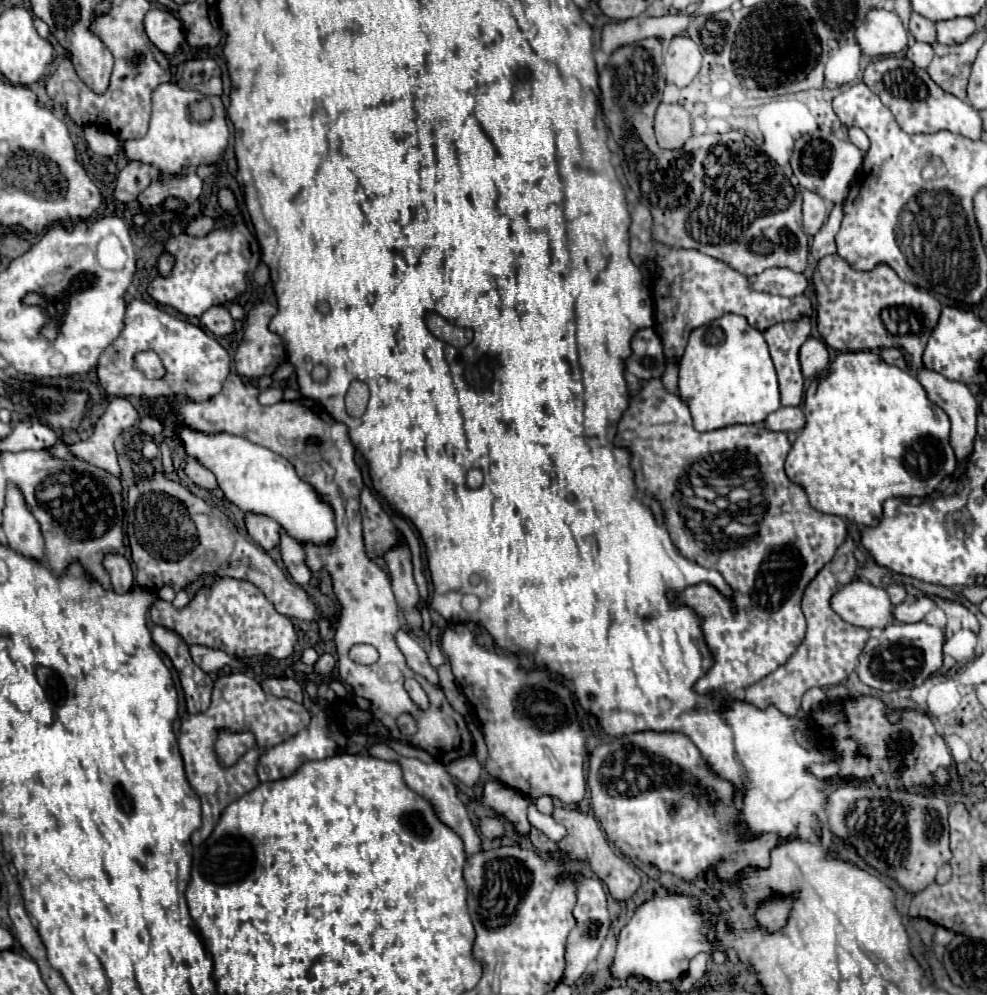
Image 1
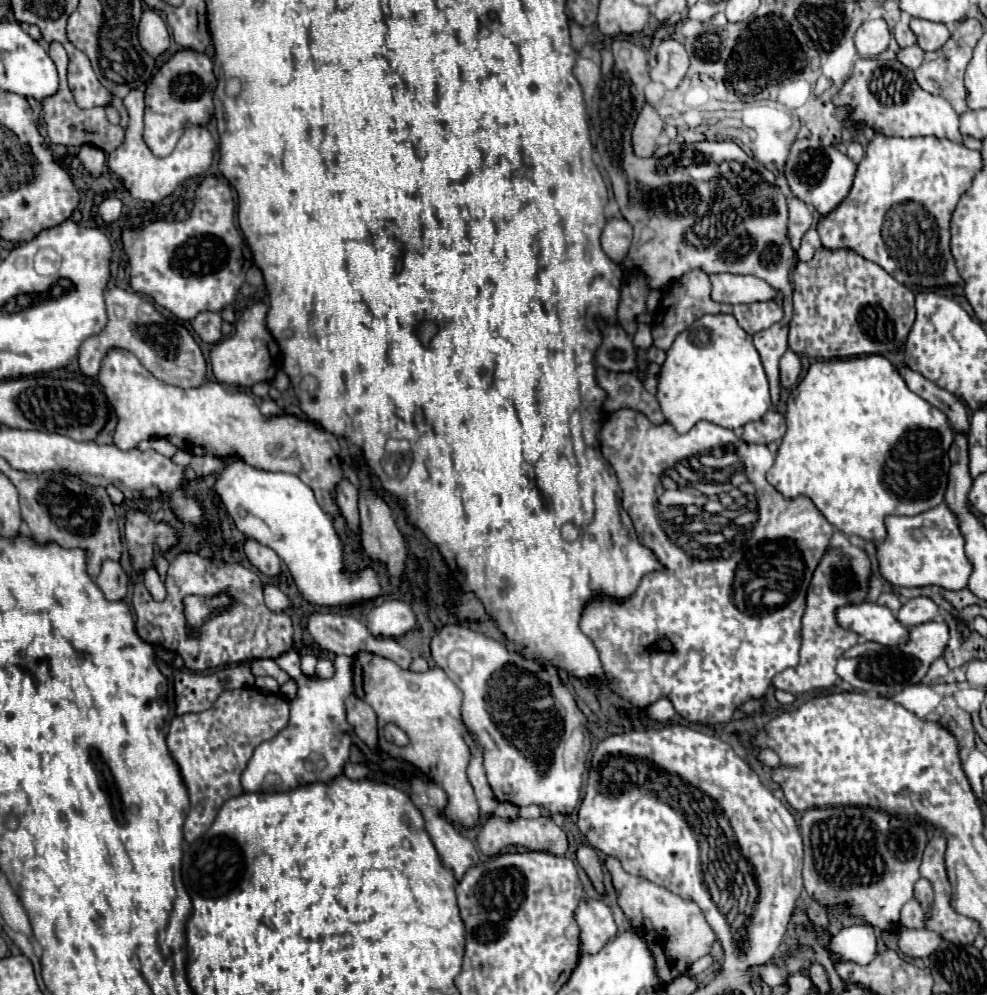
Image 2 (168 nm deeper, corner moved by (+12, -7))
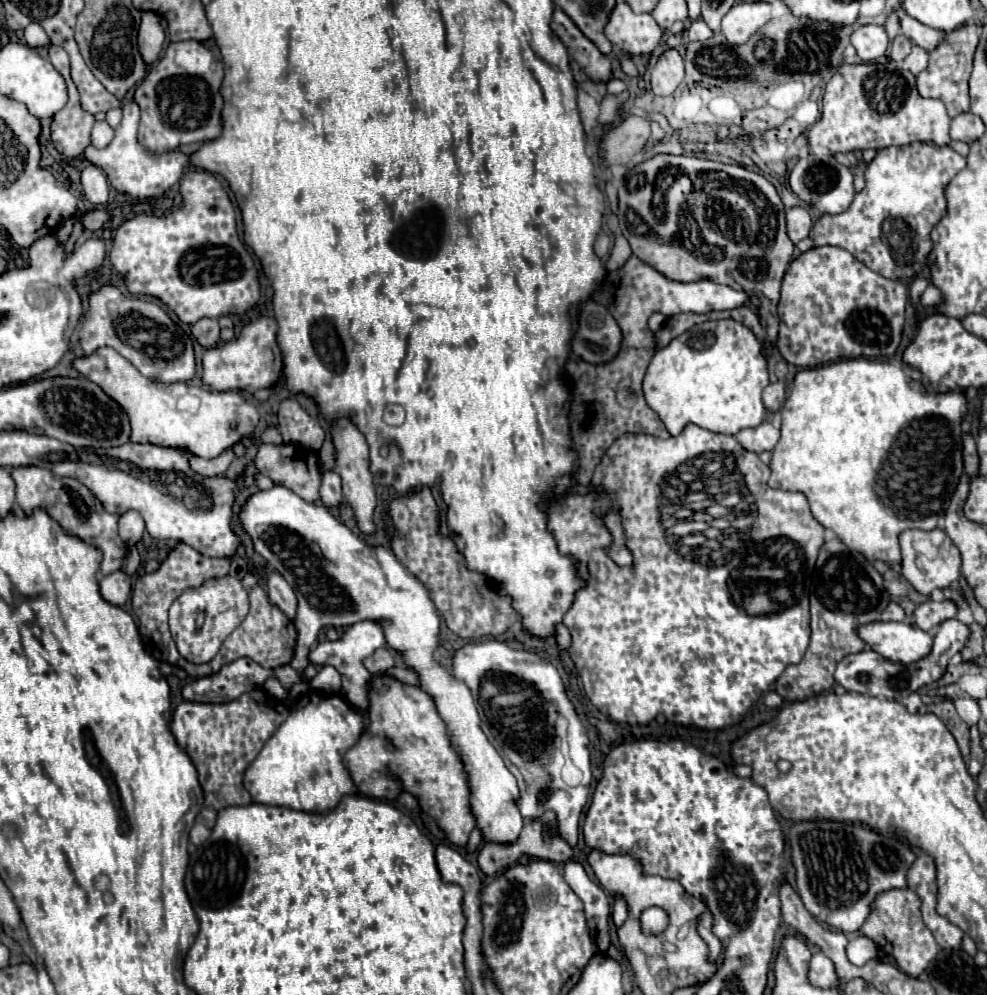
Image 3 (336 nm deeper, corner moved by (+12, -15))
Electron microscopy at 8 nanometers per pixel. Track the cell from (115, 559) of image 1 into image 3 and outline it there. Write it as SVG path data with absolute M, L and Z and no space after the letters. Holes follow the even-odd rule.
M114 571L112 575L100 579L100 593L112 605L122 607L130 597L130 589L132 589L132 581L124 571Z

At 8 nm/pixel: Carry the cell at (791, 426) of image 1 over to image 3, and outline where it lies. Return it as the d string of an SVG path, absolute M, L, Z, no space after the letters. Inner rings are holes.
M764 421L764 423L760 423L760 425L754 427L754 429L738 431L734 437L736 437L736 441L738 441L746 451L762 453L762 451L772 451L772 449L774 449L774 445L776 445L778 439L780 439L780 429L776 429L770 421Z

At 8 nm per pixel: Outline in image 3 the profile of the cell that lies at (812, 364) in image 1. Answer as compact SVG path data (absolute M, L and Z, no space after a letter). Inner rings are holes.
M782 381L770 383L764 391L762 391L762 403L766 407L768 413L776 413L780 409L780 405L784 403L786 397L786 385Z

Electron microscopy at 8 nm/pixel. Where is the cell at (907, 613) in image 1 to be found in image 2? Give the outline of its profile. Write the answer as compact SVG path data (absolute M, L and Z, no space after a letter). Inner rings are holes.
M916 597L916 599L910 599L910 601L906 601L902 605L902 609L896 613L896 619L904 627L914 627L914 625L920 625L920 623L932 621L938 611L940 609L938 609L938 605L932 599Z

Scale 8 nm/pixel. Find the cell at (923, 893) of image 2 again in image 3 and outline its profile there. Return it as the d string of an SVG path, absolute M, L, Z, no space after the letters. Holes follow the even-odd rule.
M910 889L884 891L884 895L876 895L876 899L872 901L872 915L868 915L864 927L860 927L860 933L872 939L882 951L892 955L898 967L912 977L918 977L938 953L938 943L922 921L920 899Z

